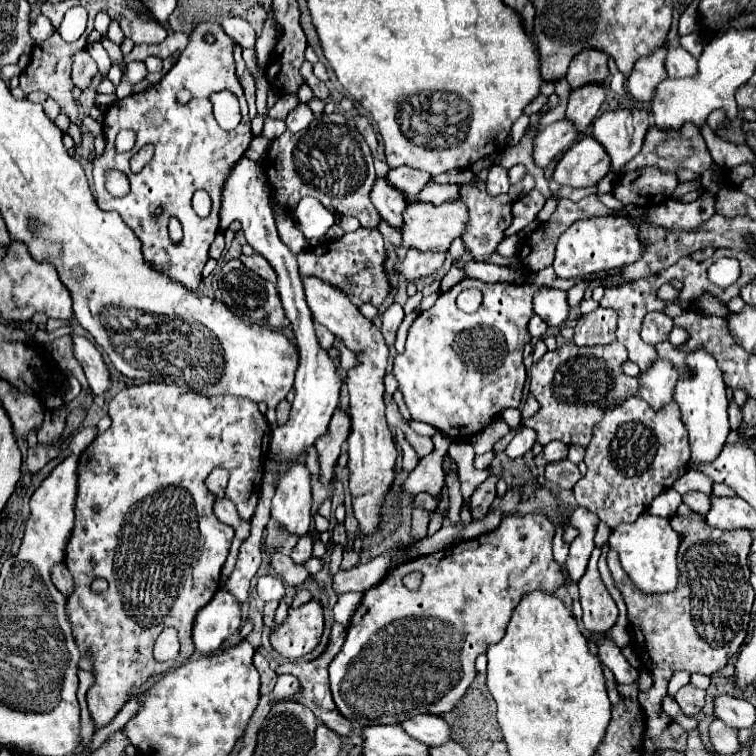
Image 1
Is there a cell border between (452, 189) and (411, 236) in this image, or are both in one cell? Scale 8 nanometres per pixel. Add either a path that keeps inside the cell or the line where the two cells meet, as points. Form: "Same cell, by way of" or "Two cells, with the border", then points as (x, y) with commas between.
Two cells, with the border (417, 199), (435, 205), (440, 205), (446, 202), (456, 201), (457, 199), (459, 199)

